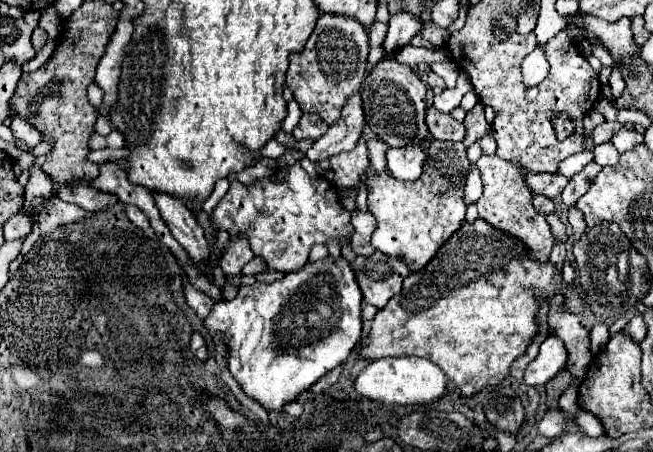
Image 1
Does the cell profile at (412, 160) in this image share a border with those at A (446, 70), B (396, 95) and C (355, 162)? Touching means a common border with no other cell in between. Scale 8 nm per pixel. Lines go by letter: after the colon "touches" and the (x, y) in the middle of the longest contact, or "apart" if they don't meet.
A: apart
B: touches (407, 146)
C: apart

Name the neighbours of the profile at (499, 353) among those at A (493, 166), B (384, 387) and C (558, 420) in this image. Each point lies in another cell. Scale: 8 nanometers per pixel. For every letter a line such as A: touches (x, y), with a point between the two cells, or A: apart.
A: touches (515, 237)
B: touches (416, 356)
C: apart

